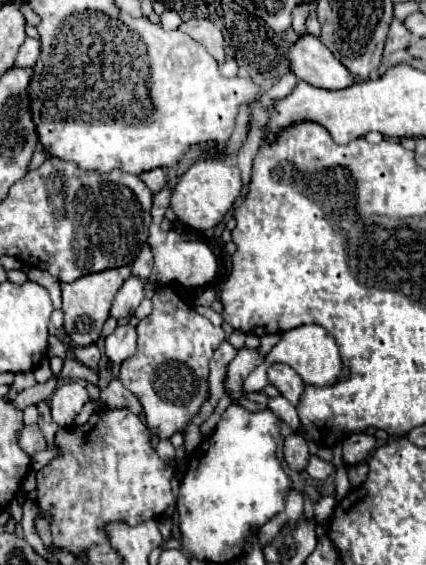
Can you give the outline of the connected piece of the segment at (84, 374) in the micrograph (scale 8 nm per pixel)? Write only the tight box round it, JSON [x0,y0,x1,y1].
[59,358,98,384]

